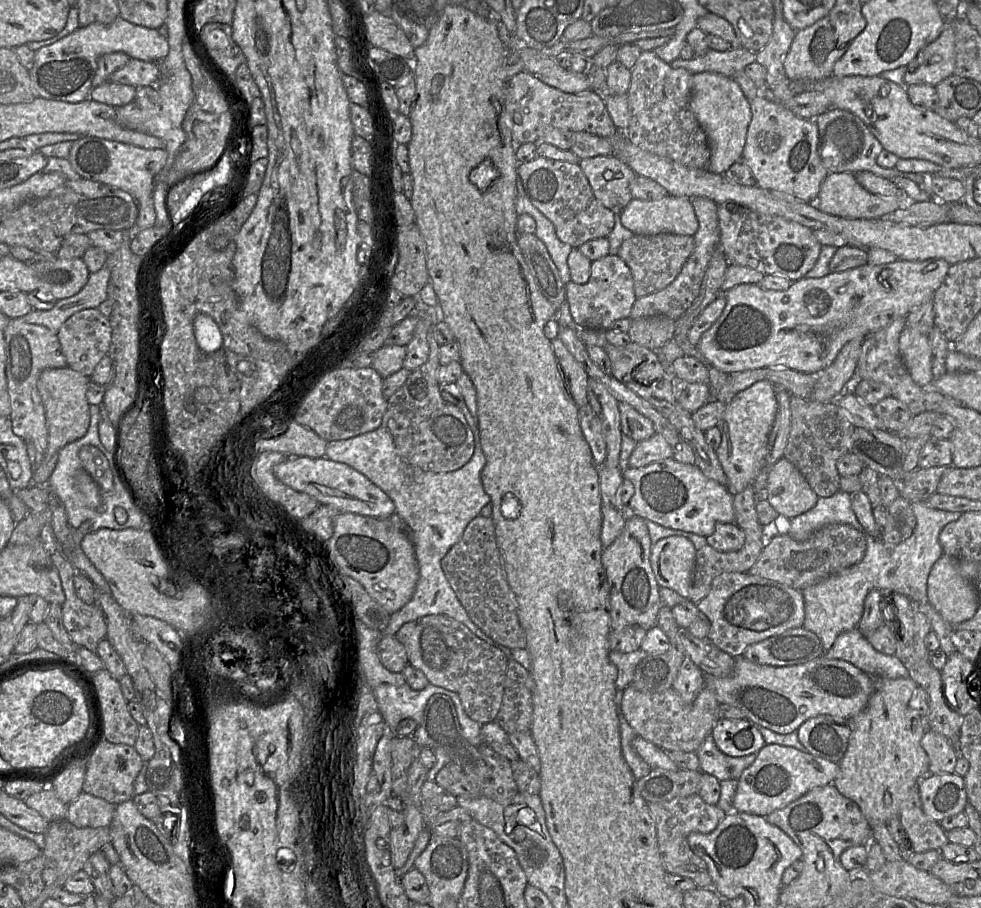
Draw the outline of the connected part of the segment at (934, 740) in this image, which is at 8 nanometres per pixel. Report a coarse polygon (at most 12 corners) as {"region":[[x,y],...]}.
{"region":[[926,731],[921,746],[930,774],[954,772],[958,753],[947,737]]}

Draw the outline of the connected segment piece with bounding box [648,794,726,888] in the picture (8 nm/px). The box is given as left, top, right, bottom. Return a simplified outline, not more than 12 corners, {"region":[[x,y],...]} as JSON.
{"region":[[698,794],[650,803],[666,872],[712,888],[691,850],[726,813]]}

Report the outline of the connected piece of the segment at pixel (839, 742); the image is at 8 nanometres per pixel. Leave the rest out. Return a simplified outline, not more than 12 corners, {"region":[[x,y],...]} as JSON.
{"region":[[810,718],[797,730],[806,752],[843,758],[851,720]]}

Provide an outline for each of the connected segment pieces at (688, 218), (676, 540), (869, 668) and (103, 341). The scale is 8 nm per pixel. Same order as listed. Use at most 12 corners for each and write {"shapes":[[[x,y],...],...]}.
{"shapes":[[[633,199],[620,213],[635,235],[693,236],[691,199]],[[686,537],[652,545],[661,588],[688,598],[696,552]],[[858,628],[841,633],[824,657],[874,679],[909,677],[896,655],[876,651]],[[98,308],[57,332],[67,367],[90,377],[107,354],[111,326]]]}

